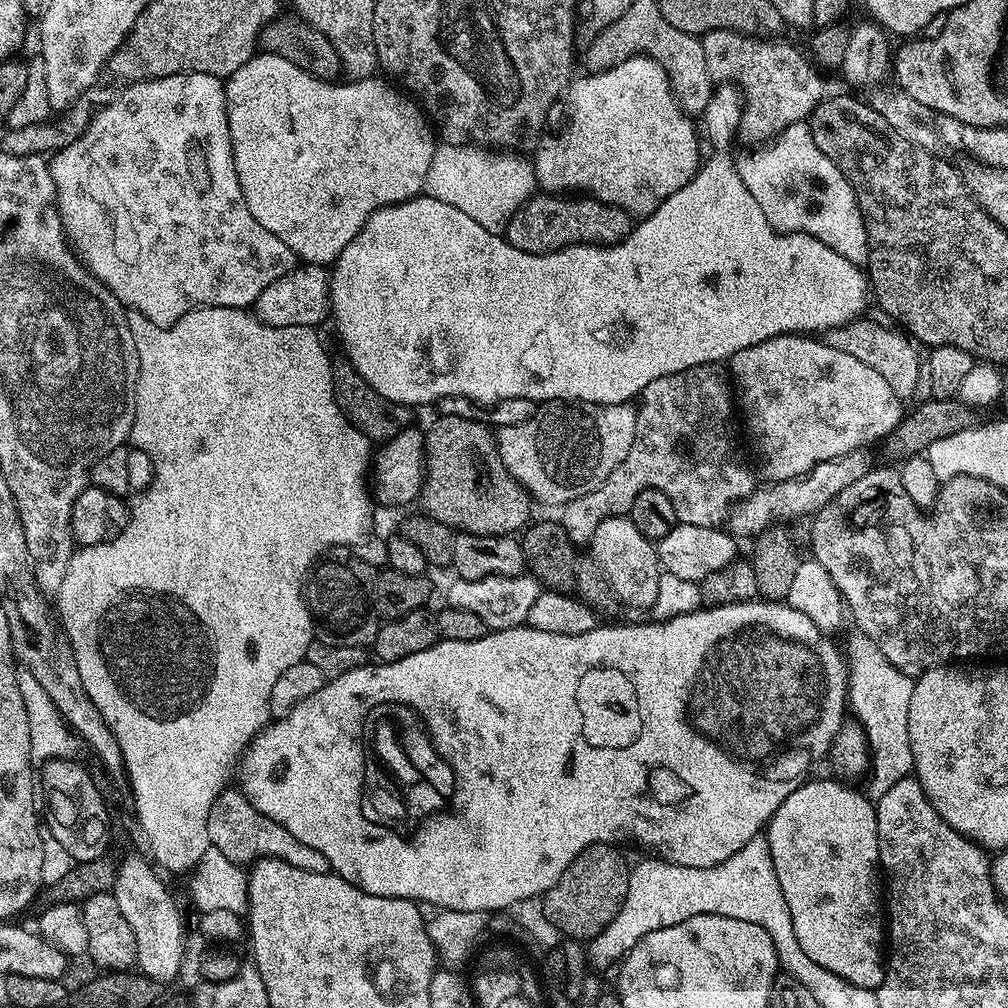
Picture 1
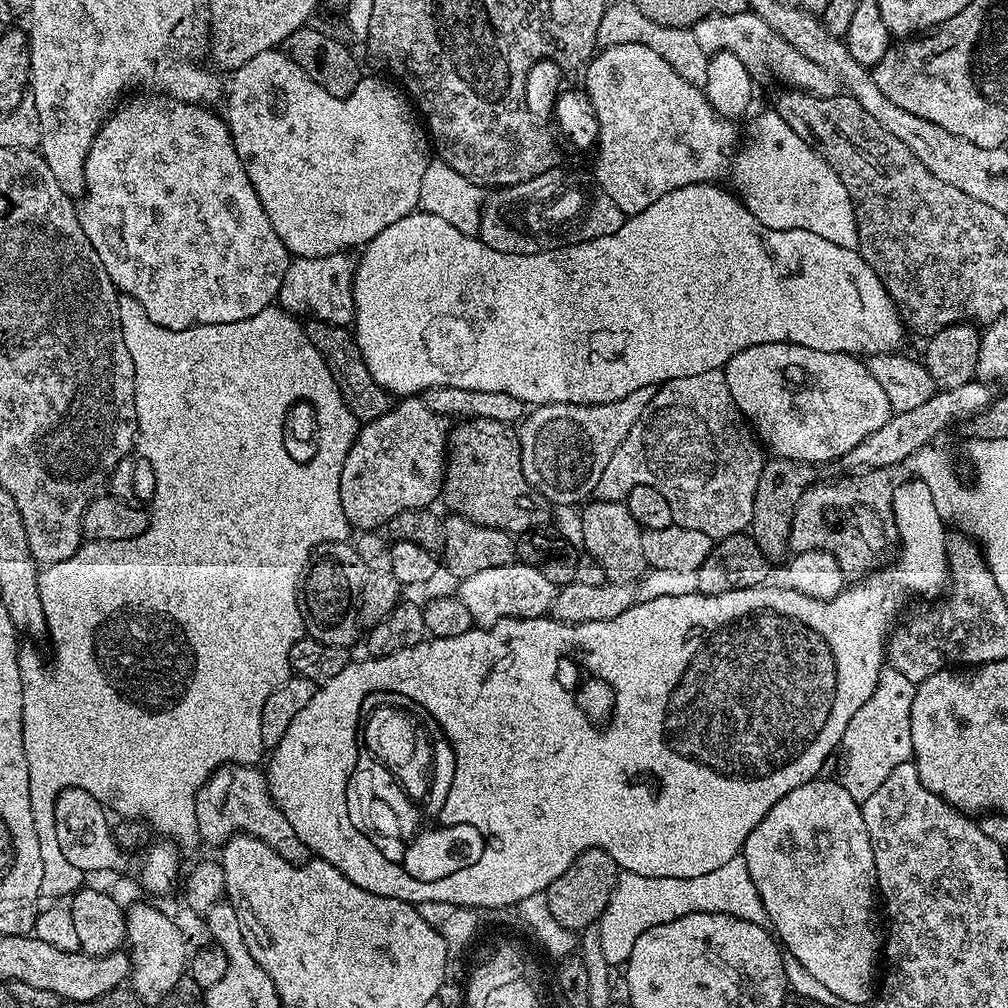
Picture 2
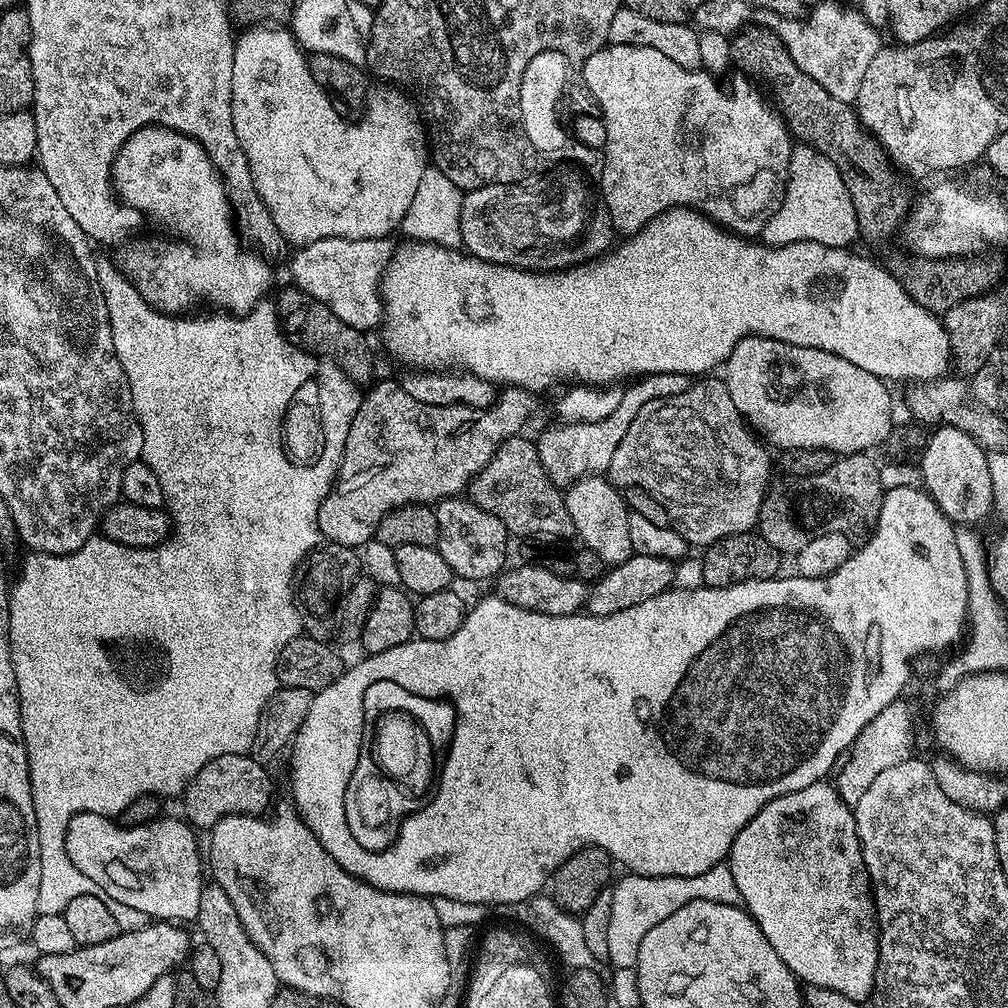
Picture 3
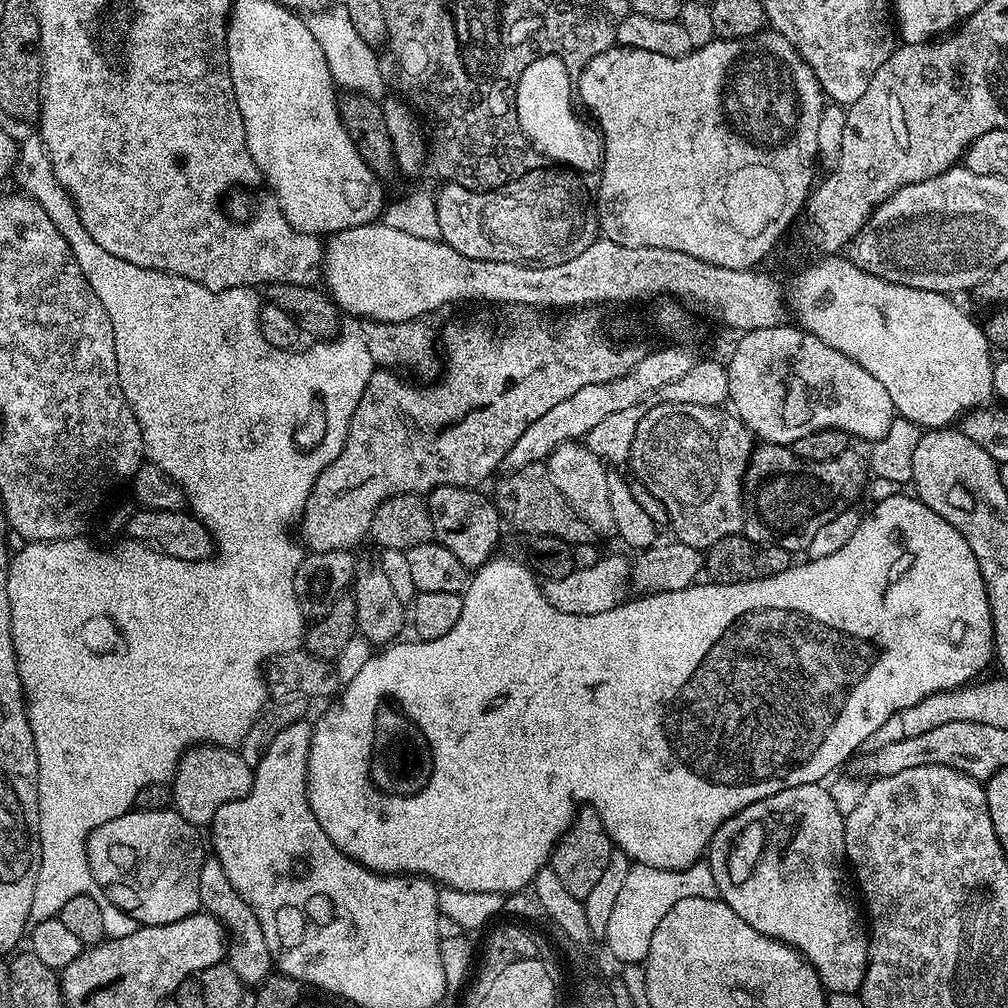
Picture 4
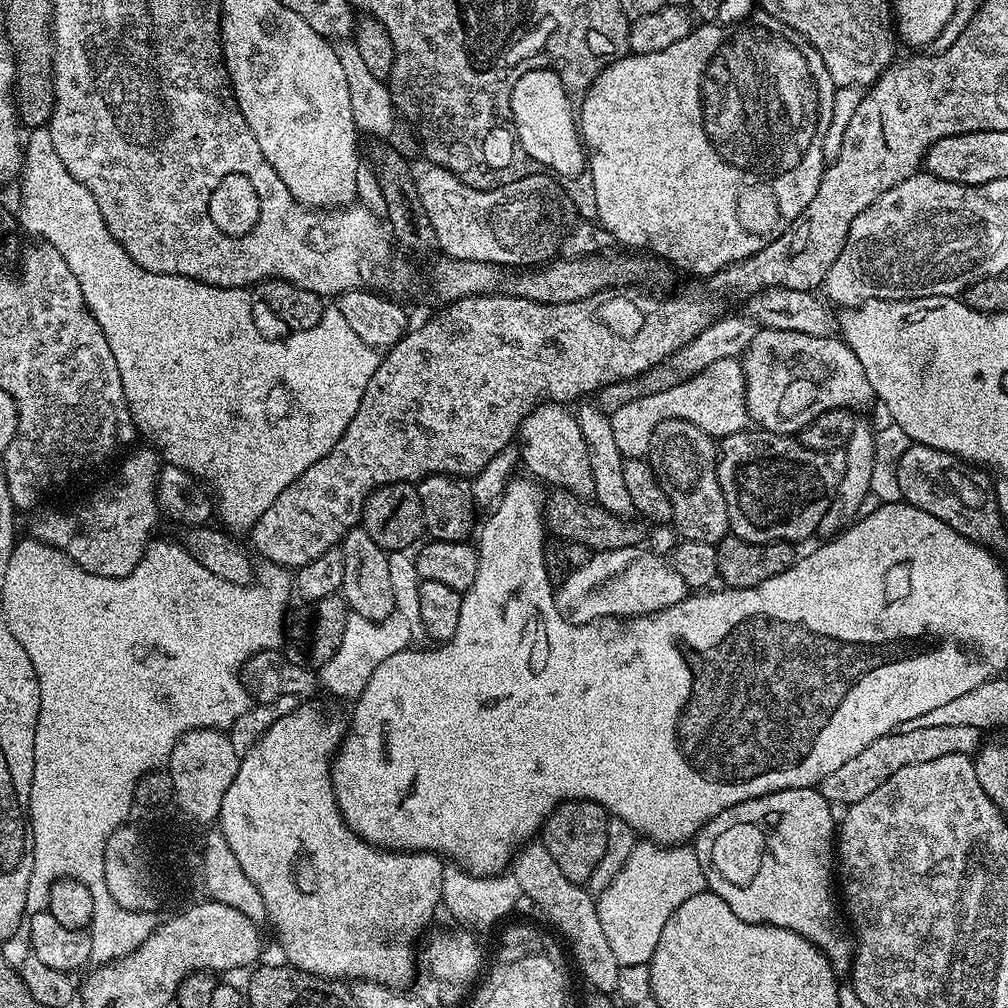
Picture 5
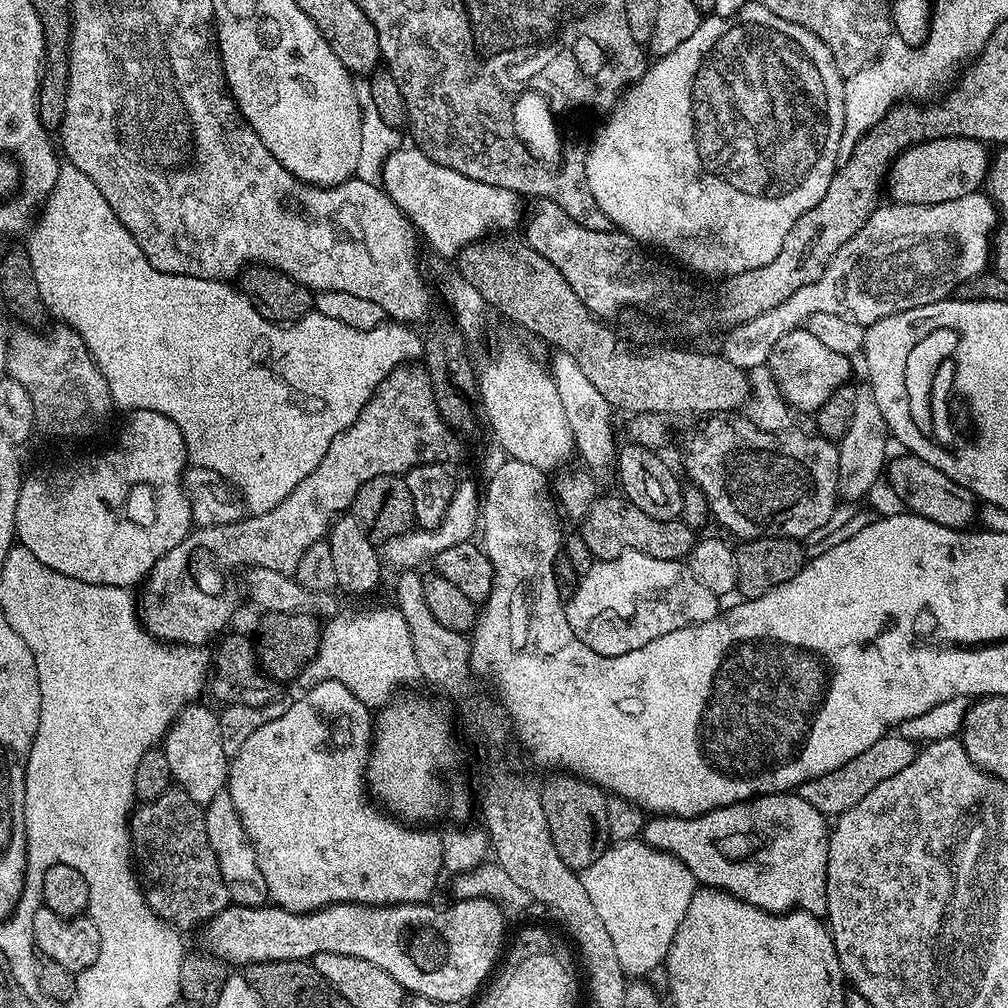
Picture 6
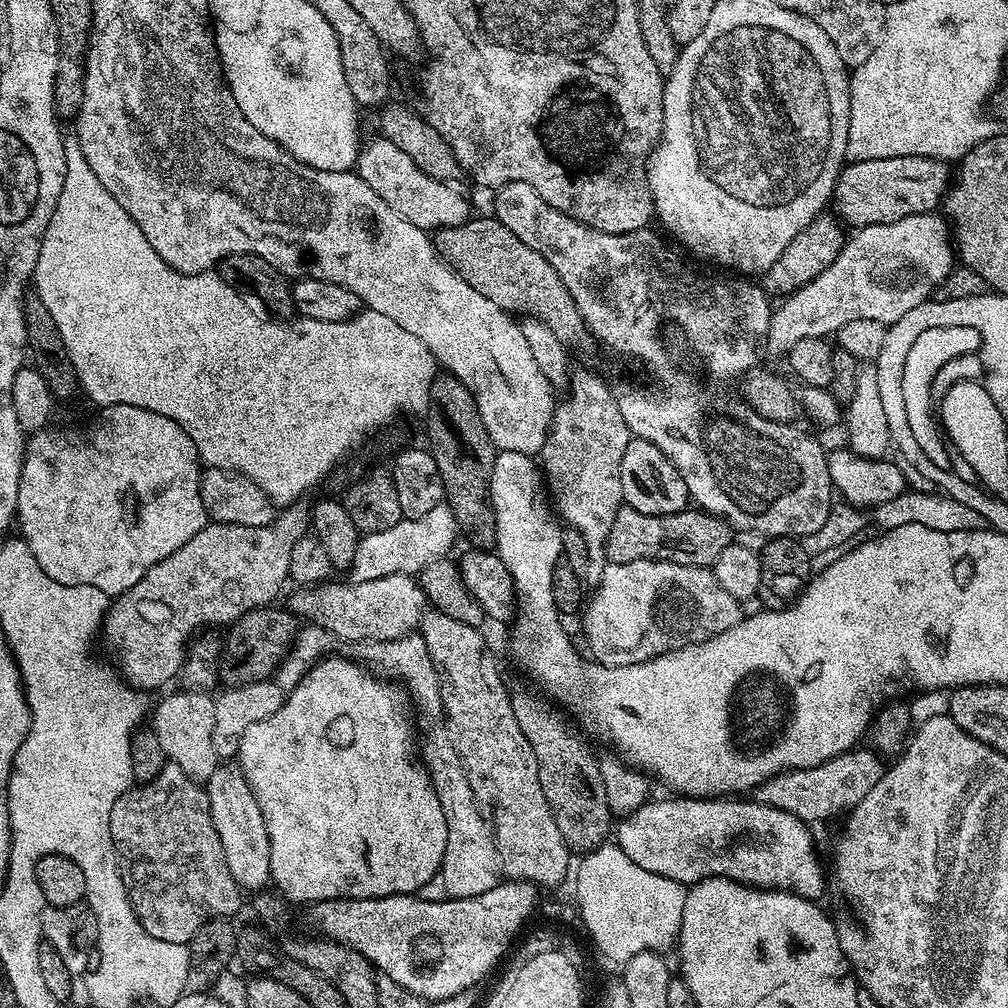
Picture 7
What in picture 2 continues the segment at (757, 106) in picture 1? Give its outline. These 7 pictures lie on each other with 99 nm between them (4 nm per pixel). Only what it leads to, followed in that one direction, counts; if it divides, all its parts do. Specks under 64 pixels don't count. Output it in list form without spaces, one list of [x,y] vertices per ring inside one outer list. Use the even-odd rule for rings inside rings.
[[[749,10],[738,14],[714,14],[702,18],[692,28],[694,38],[698,38],[698,46],[706,53],[732,52],[739,58],[749,70],[761,68],[764,72],[773,72],[780,80],[785,80],[785,85],[796,90],[803,90],[814,96],[834,96],[837,95],[838,85],[822,66],[815,62],[810,62],[806,54],[801,54],[786,42],[762,18],[758,18],[756,13]]]

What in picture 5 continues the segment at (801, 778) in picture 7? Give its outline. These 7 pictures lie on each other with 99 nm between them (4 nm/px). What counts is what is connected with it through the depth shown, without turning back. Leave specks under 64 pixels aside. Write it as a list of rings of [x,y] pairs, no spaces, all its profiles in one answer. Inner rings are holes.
[[[908,726],[903,730],[889,732],[887,736],[878,738],[862,754],[850,758],[834,774],[830,774],[818,785],[819,792],[824,795],[829,804],[846,803],[849,806],[857,804],[866,794],[870,794],[886,778],[890,778],[902,766],[907,764],[917,764],[918,762],[928,762],[939,756],[946,754],[972,754],[977,751],[978,743],[976,739],[982,736],[981,729],[970,726]]]

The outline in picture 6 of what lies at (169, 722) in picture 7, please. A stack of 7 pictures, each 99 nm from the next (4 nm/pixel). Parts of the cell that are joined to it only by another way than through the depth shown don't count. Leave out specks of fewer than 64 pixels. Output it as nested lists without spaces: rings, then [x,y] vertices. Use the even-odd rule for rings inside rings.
[[[193,702],[180,711],[175,724],[164,734],[162,750],[170,762],[172,779],[186,794],[201,806],[207,806],[214,794],[225,791],[228,783],[230,752],[224,749],[226,737],[220,729],[219,715],[204,705]]]

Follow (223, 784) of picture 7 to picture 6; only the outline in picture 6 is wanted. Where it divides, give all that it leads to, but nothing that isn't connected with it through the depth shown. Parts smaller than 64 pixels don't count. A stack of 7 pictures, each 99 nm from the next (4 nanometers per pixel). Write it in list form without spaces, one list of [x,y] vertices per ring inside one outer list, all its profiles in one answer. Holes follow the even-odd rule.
[[[225,790],[214,794],[214,798],[204,808],[206,822],[206,833],[209,834],[210,846],[213,847],[214,854],[220,863],[222,878],[225,880],[226,890],[229,891],[231,899],[238,904],[247,904],[249,906],[264,906],[269,903],[268,887],[266,878],[262,878],[262,870],[258,870],[256,861],[256,851],[251,840],[248,839],[246,830],[242,826],[242,818],[238,818],[238,810],[234,808],[234,802],[230,794]]]

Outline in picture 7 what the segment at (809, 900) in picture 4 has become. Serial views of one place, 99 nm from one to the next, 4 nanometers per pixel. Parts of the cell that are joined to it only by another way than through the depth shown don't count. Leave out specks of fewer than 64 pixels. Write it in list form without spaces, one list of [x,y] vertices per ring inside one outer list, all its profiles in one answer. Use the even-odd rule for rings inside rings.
[[[656,798],[649,799],[647,804],[643,804],[641,808],[639,808],[634,814],[630,814],[629,816],[623,817],[615,825],[614,828],[614,840],[615,843],[620,845],[620,849],[626,854],[626,858],[630,858],[630,862],[634,862],[634,866],[642,866],[642,870],[648,870],[650,874],[662,874],[666,878],[674,878],[674,882],[678,882],[679,884],[683,884],[685,886],[691,886],[699,882],[700,880],[705,880],[706,878],[710,878],[711,876],[721,876],[722,878],[726,878],[727,880],[737,880],[739,884],[747,884],[749,888],[759,888],[761,890],[779,890],[782,892],[794,892],[796,895],[801,896],[802,898],[806,898],[807,900],[819,901],[821,899],[820,895],[824,892],[824,876],[826,880],[826,874],[820,870],[820,866],[818,864],[818,860],[816,858],[816,844],[812,841],[812,832],[807,823],[805,821],[798,819],[798,817],[794,815],[790,815],[786,811],[780,811],[777,808],[770,807],[768,804],[762,804],[759,802],[755,802],[750,800],[750,802],[744,802],[742,798],[668,798],[672,800],[656,800]]]

